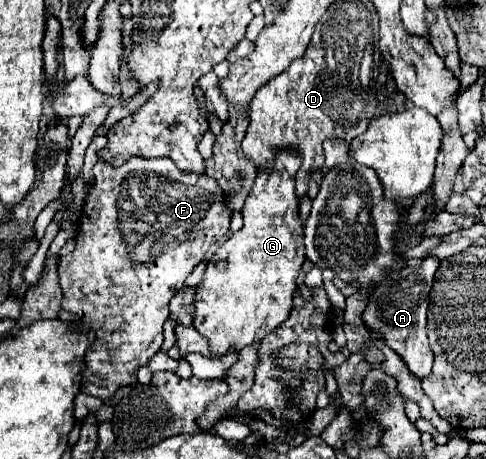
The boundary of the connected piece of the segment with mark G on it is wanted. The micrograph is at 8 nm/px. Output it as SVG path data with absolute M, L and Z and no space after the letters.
M286 149L274 157L272 171L256 175L242 207L244 227L216 251L196 287L192 327L206 337L210 353L216 357L260 343L292 311L296 275L304 263L304 229L294 193L300 161L296 151Z

